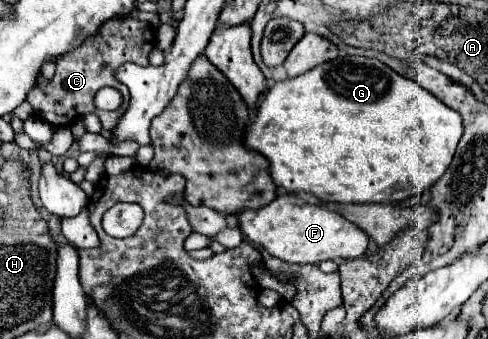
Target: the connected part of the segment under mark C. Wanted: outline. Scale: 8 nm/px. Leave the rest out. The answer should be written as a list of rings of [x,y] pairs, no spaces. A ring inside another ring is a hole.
[[[136,18],[108,20],[102,26],[98,36],[88,38],[80,48],[68,52],[66,56],[62,56],[56,62],[56,76],[54,76],[52,82],[44,82],[42,78],[38,80],[36,88],[28,94],[28,102],[32,104],[34,114],[40,116],[42,120],[50,122],[50,124],[66,126],[66,124],[72,122],[72,110],[74,110],[74,120],[88,114],[88,112],[94,112],[96,116],[106,118],[104,124],[110,124],[110,126],[106,126],[106,130],[114,130],[114,124],[118,124],[118,116],[122,116],[122,112],[126,112],[126,104],[130,100],[128,88],[122,86],[120,82],[116,82],[114,70],[118,66],[122,66],[124,62],[134,62],[138,66],[148,66],[148,54],[154,48],[152,34],[154,34],[152,26],[146,24],[146,22],[140,22]],[[104,86],[112,86],[112,88],[120,90],[122,96],[124,96],[124,104],[116,112],[110,112],[110,116],[108,116],[108,112],[102,114],[94,106],[94,96]]]

